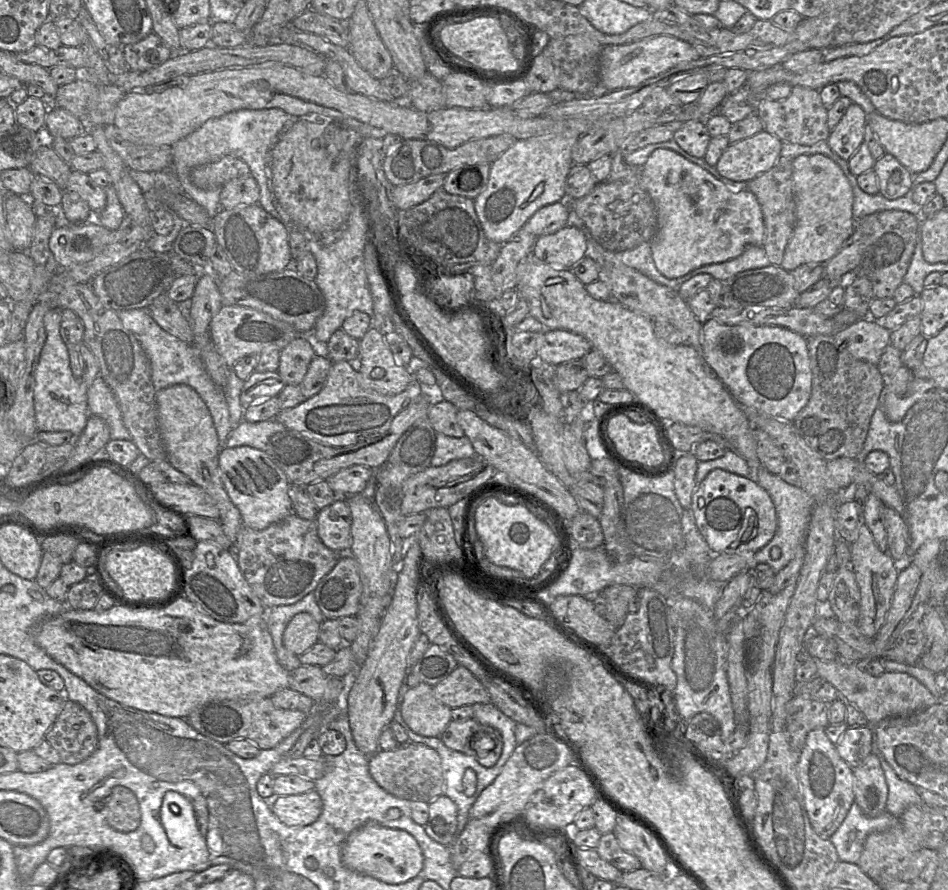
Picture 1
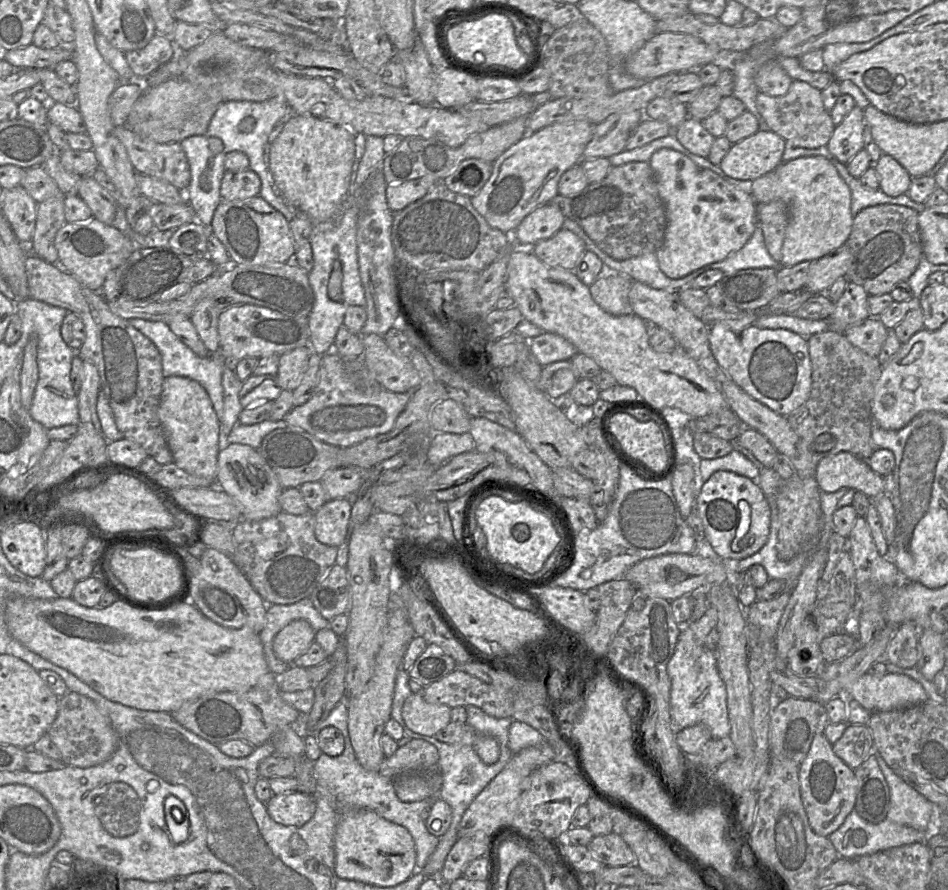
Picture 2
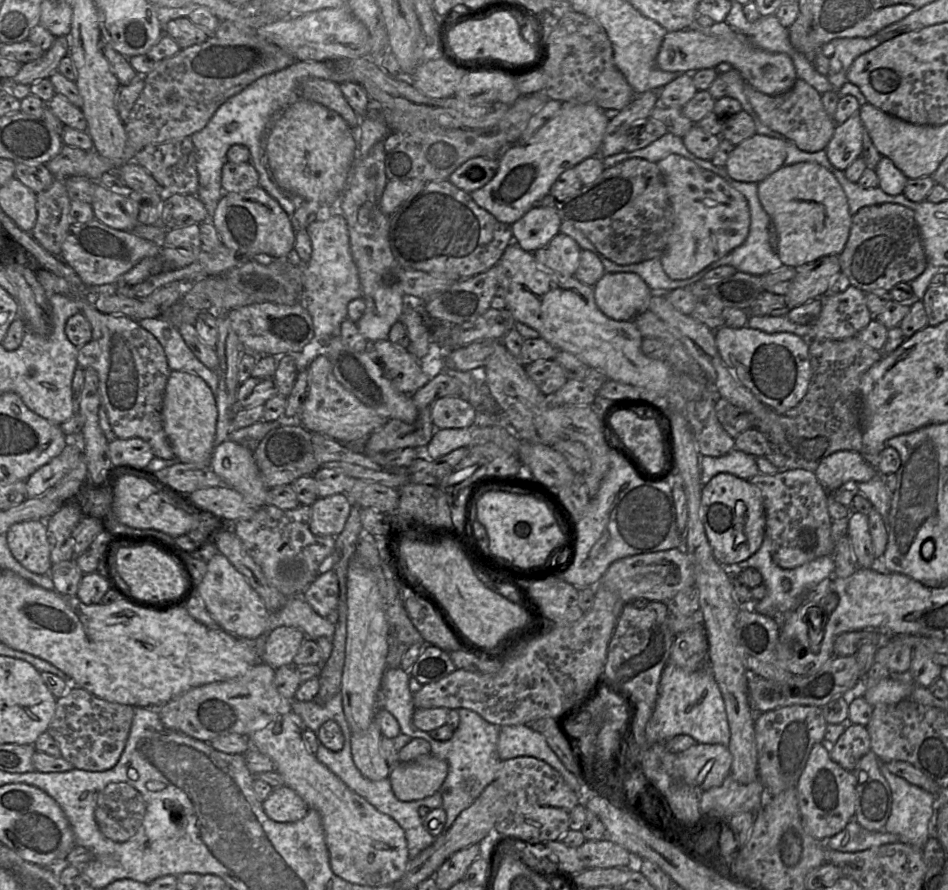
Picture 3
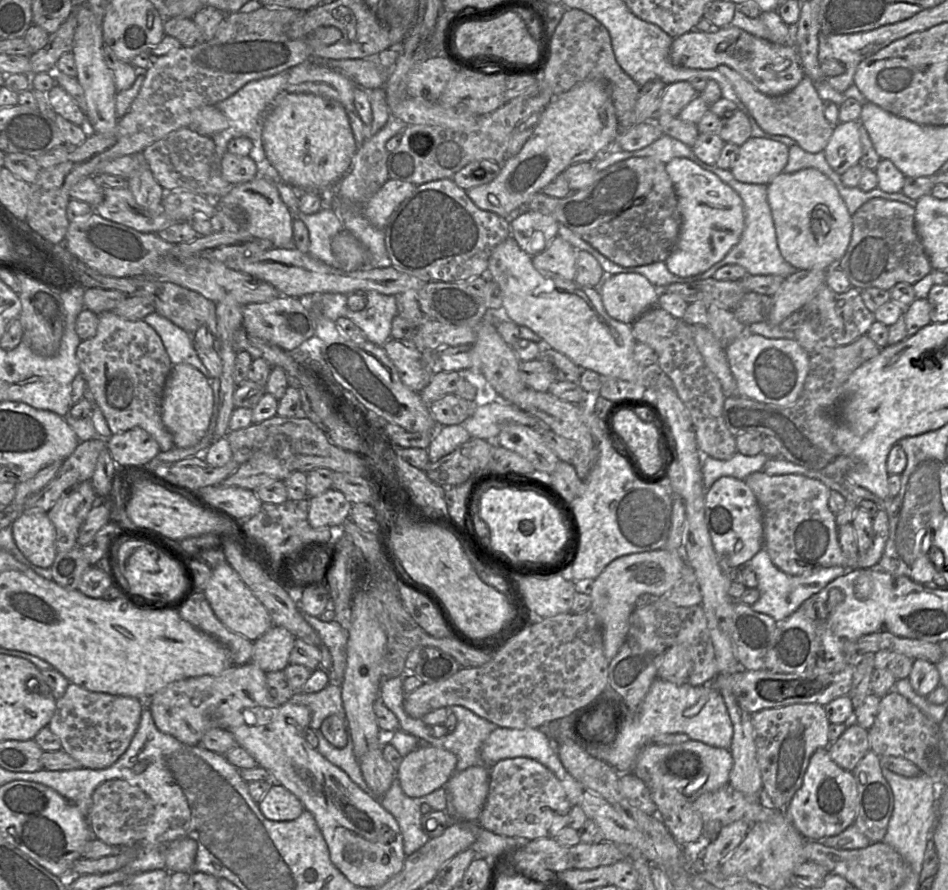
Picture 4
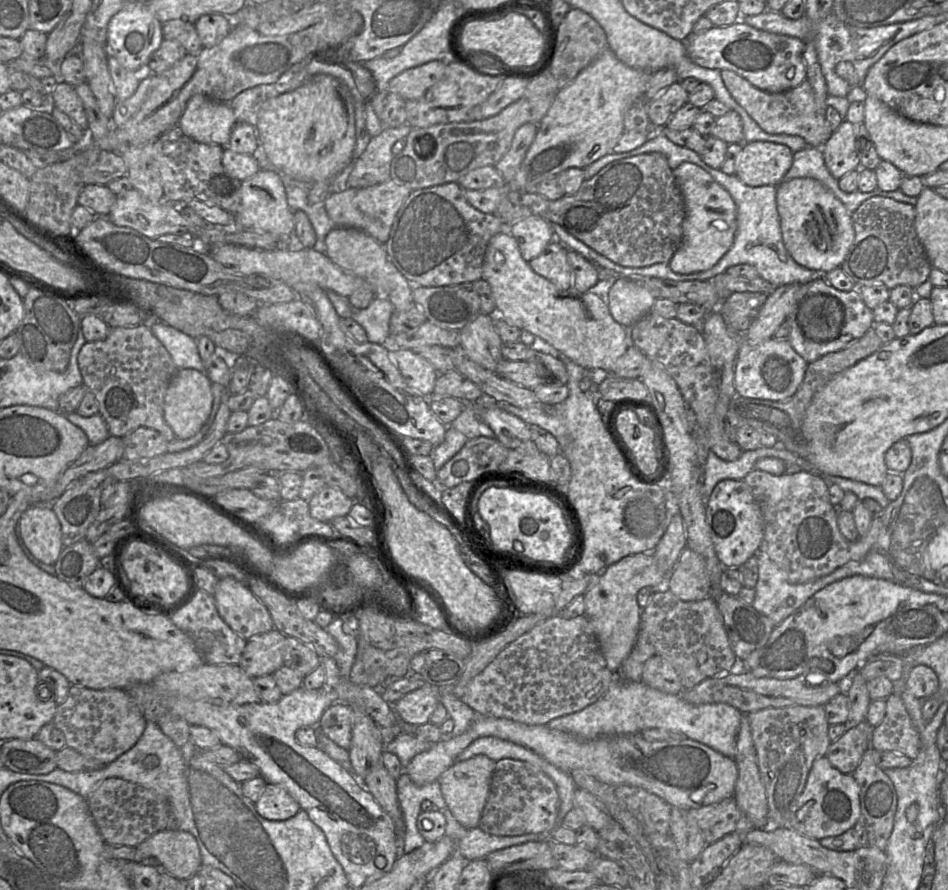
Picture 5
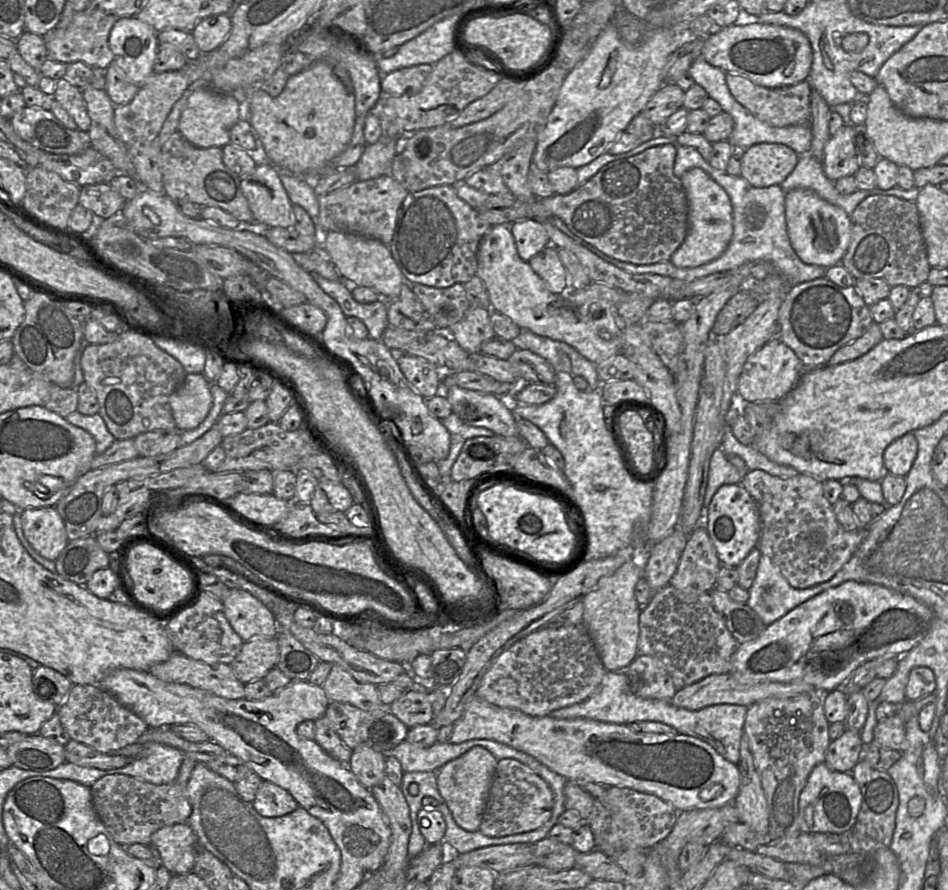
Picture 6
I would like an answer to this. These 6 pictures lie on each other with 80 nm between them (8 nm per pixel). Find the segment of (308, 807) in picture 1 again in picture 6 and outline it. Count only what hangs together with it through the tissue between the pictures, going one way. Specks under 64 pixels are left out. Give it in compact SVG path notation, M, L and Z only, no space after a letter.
M262 781L252 805L263 817L281 817L299 807L288 791L269 781Z

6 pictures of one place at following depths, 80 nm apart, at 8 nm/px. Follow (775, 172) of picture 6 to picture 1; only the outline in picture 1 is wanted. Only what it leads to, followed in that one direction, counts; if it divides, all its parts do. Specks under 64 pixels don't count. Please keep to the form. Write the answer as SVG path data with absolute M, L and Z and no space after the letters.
M762 130L751 137L730 143L715 167L730 180L748 182L774 166L781 156L781 146L779 138Z

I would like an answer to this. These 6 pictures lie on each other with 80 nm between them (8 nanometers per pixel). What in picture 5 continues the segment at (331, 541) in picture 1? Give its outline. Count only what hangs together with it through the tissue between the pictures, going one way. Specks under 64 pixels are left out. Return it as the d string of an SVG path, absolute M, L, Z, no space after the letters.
M325 485L308 501L310 514L313 518L330 522L339 516L347 516L354 500L339 489Z

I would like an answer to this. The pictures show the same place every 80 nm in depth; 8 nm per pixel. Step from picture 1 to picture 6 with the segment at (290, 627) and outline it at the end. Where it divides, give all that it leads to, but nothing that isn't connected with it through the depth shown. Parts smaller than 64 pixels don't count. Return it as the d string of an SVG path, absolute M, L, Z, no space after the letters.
M253 638L243 643L234 661L229 664L243 684L263 679L277 666L280 650L277 638Z

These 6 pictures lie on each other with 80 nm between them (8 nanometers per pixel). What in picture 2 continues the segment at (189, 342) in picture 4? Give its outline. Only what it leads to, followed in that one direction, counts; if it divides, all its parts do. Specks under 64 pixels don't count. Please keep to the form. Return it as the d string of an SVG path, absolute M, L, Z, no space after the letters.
M132 318L128 322L149 338L159 350L162 358L162 373L164 378L169 376L184 376L199 382L207 391L217 418L221 421L224 412L224 390L222 385L224 359L219 354L211 353L206 357L198 356L171 331L168 323L163 321Z

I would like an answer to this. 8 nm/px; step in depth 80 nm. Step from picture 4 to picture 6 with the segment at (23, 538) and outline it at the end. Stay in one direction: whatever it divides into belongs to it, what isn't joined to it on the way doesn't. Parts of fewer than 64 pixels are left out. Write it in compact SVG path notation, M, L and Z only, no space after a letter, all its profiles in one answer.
M27 508L19 511L27 541L42 557L56 561L69 542L64 522L56 508Z

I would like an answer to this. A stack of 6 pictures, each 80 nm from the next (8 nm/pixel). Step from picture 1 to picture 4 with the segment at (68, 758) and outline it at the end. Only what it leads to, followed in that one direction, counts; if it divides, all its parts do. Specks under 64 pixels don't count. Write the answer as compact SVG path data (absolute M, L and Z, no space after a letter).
M70 683L63 697L57 700L48 727L60 739L62 749L80 762L82 768L105 769L129 747L145 704L141 699L91 692Z

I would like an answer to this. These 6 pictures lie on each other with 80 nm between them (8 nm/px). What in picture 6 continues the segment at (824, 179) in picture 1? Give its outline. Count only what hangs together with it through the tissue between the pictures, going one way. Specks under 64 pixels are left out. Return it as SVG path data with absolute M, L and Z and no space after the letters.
M797 188L785 194L785 218L790 243L802 262L824 269L841 264L851 240L850 216L814 191Z

